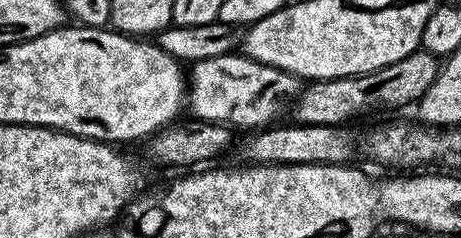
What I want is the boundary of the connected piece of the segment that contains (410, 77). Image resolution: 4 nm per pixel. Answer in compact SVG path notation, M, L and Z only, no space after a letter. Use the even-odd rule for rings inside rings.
M416 51L389 67L381 67L372 73L362 73L356 77L338 77L328 81L312 81L300 88L289 113L297 125L338 125L347 123L350 117L375 109L378 105L407 105L418 102L429 91L433 79L439 73L440 62L432 53Z

